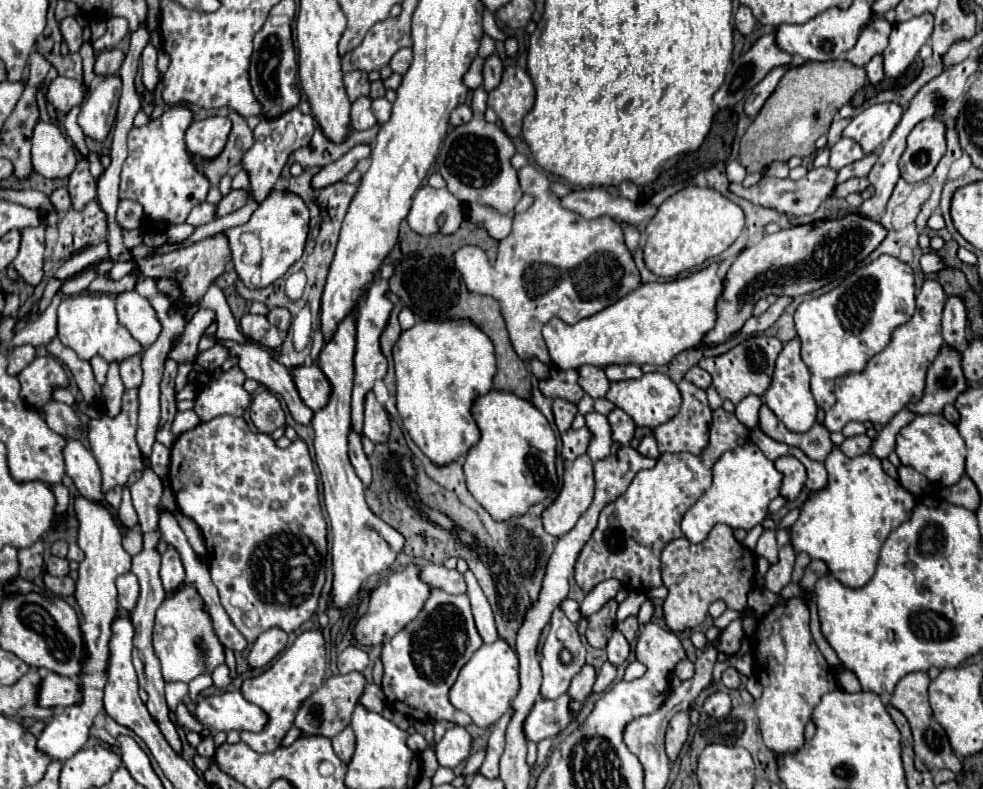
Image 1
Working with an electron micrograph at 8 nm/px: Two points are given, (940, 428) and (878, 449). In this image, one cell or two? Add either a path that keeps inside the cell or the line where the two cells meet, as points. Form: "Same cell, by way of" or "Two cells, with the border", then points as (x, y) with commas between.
Two cells, with the border (895, 450), (897, 434), (902, 430), (902, 427), (905, 427), (906, 425), (908, 425), (908, 423), (911, 423), (917, 416)

